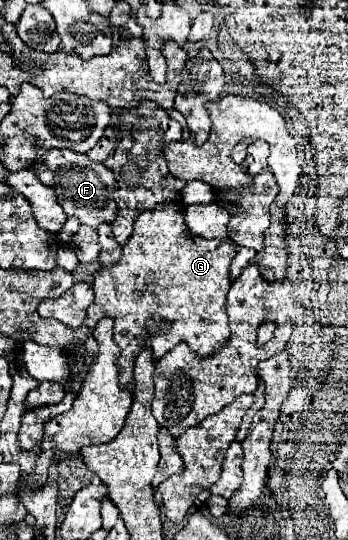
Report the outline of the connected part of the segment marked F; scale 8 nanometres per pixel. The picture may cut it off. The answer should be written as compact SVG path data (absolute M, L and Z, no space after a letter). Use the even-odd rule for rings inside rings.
M66 149L48 151L46 157L48 157L48 161L34 163L30 169L42 179L42 183L46 183L48 187L54 189L58 203L62 205L66 215L76 215L80 219L80 223L94 227L94 229L98 229L102 223L110 225L116 219L118 207L112 197L114 175L104 163L96 163L82 153L74 153L74 151L66 151Z

